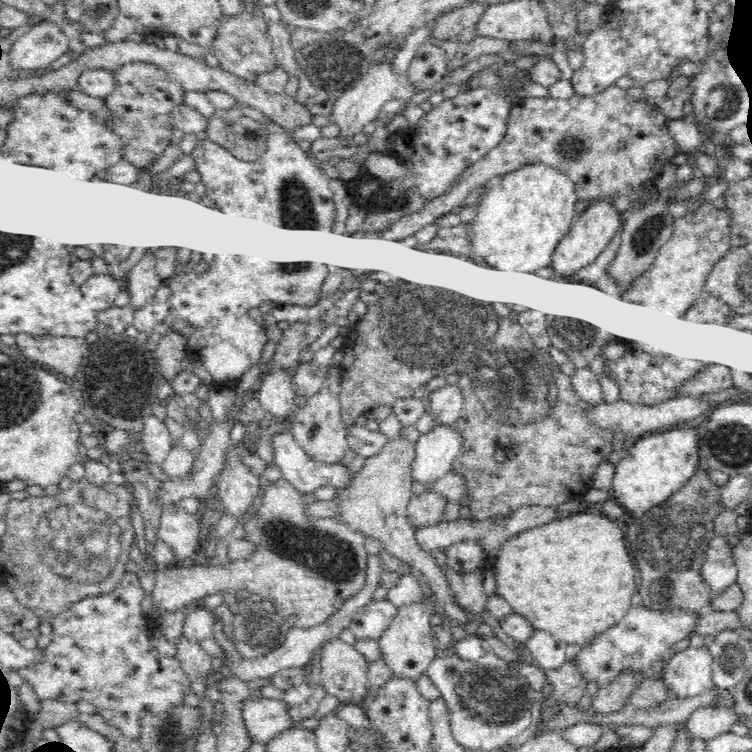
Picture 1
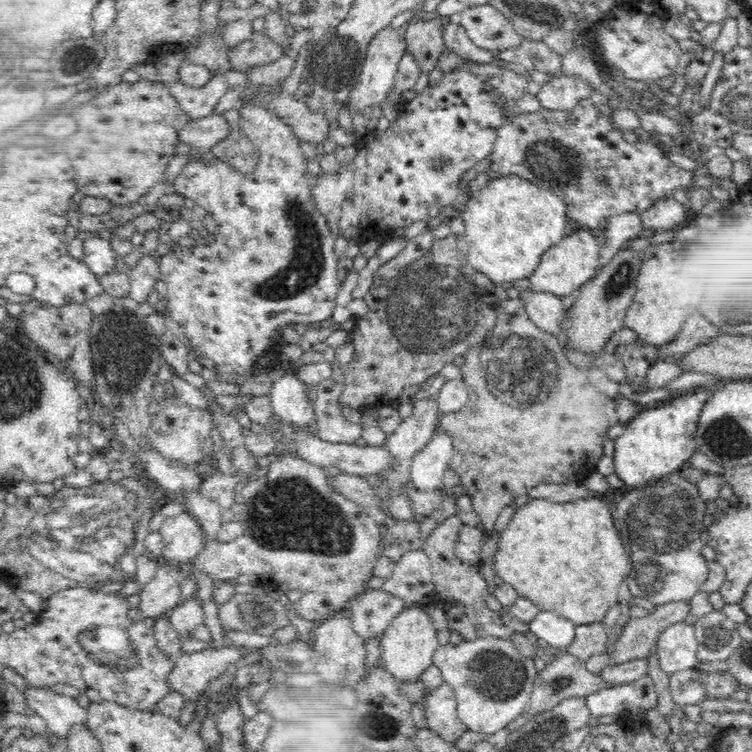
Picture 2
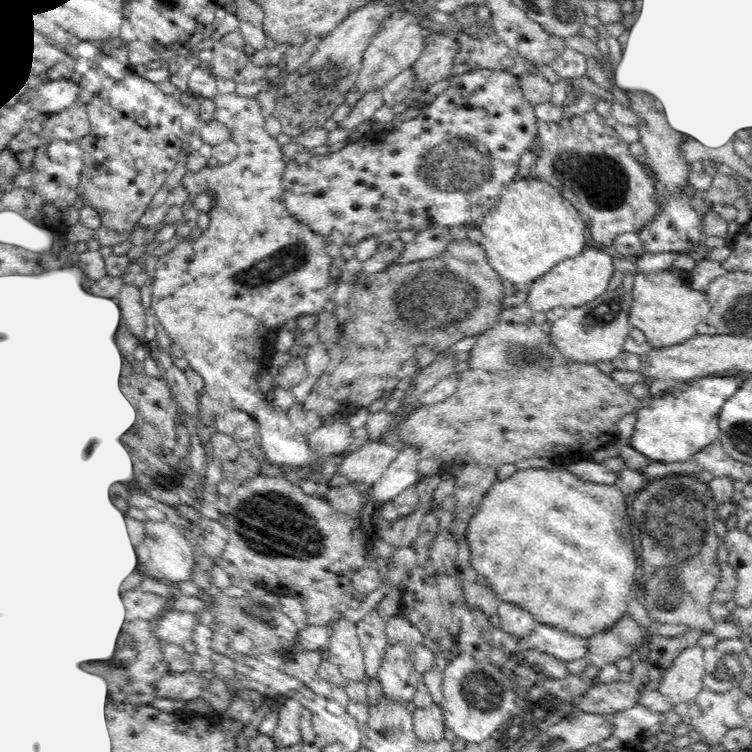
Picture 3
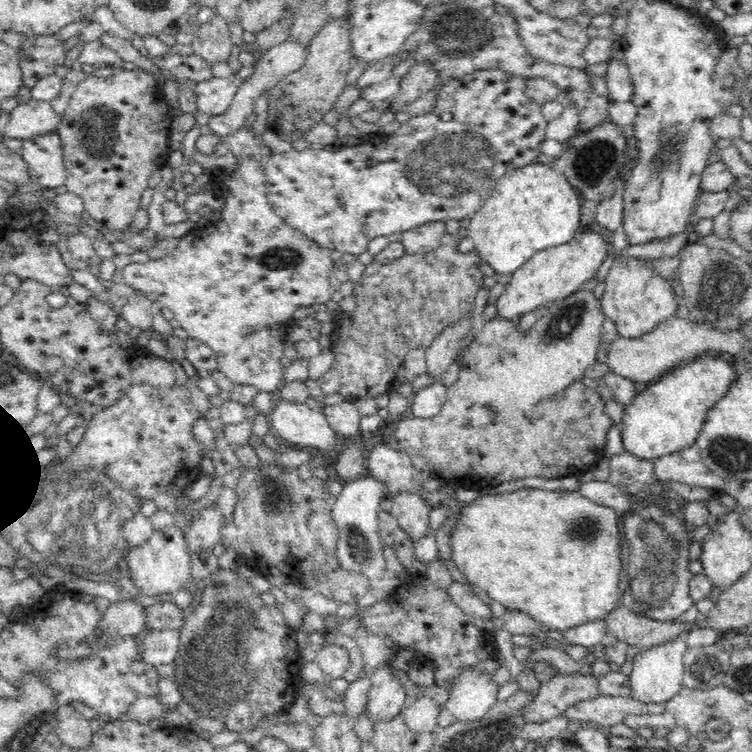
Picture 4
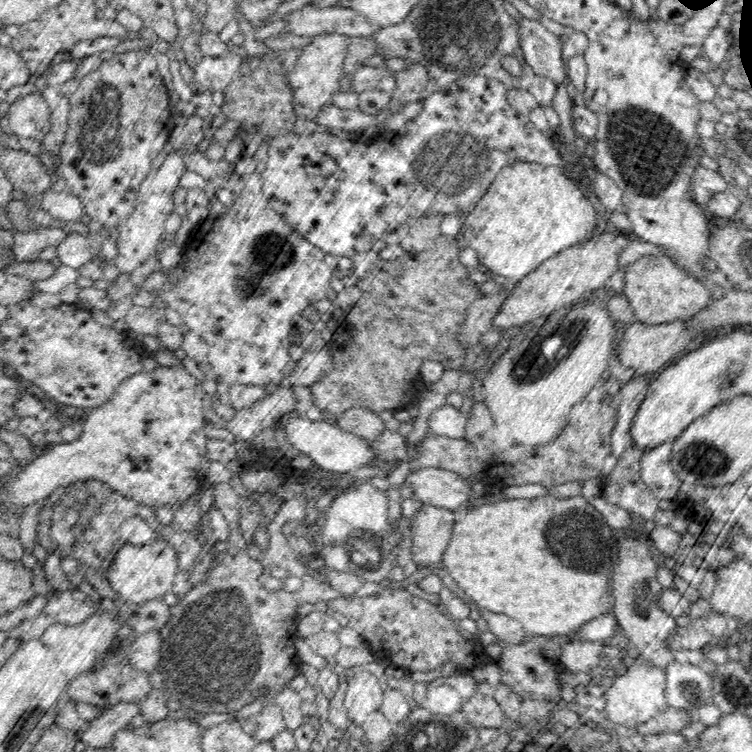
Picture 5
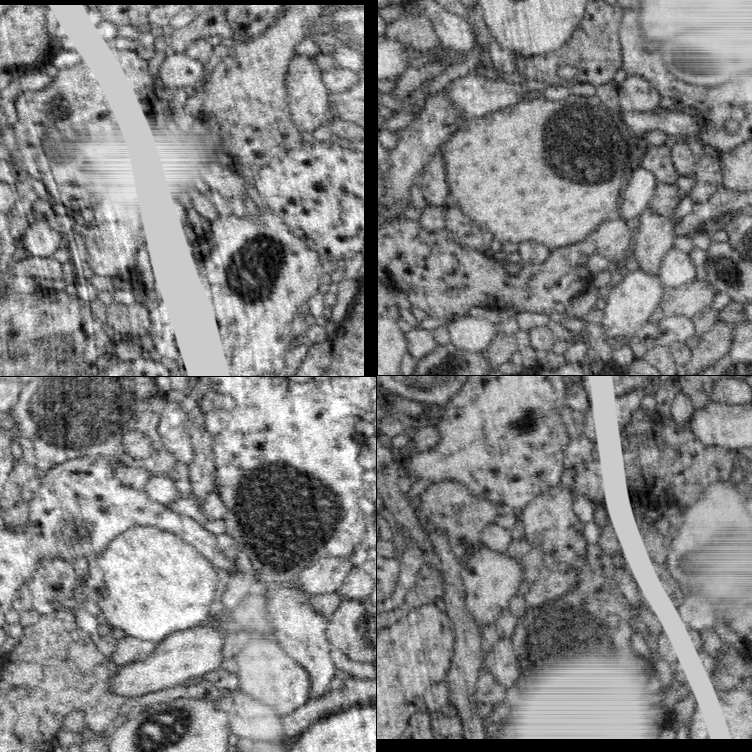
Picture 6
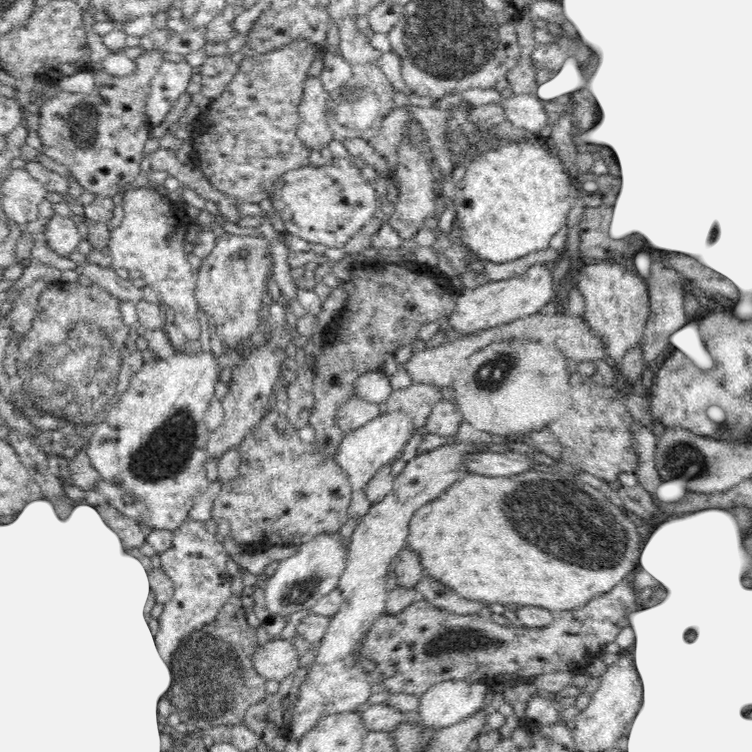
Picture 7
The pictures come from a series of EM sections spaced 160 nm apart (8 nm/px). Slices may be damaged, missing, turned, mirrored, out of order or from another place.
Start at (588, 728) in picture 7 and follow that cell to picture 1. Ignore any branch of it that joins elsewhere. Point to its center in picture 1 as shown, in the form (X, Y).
(689, 673)

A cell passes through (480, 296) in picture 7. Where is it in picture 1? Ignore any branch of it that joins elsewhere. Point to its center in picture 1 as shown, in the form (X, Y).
(591, 234)

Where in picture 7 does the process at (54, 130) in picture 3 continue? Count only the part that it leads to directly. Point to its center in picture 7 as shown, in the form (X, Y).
(2, 115)

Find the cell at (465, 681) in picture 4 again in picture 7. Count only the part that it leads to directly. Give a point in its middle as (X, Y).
(446, 703)

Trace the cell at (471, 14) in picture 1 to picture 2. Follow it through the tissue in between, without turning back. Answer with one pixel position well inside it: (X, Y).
(425, 41)

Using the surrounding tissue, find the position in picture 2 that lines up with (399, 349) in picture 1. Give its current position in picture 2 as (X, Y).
(406, 340)

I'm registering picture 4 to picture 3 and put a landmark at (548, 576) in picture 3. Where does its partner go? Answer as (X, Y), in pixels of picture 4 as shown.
(544, 582)

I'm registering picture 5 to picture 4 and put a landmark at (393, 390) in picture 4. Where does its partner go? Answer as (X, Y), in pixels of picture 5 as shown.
(411, 404)

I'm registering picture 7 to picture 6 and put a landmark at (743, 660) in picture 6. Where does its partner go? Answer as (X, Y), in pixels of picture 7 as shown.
(353, 667)

